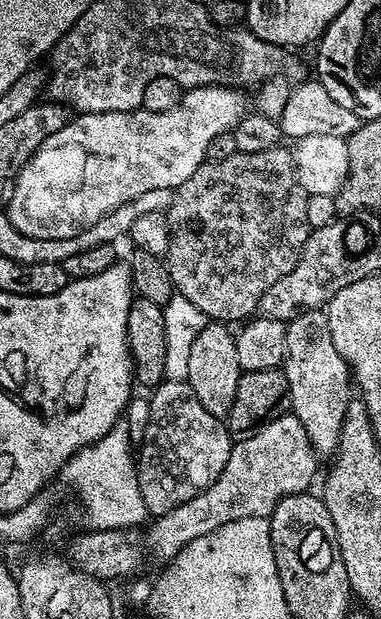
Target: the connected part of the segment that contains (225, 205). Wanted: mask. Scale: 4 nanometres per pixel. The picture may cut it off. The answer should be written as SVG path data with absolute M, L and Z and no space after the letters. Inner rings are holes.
M279 146L259 152L238 151L224 162L207 160L188 182L173 189L173 194L170 207L165 211L170 241L164 260L170 269L175 293L188 298L214 322L242 322L253 317L264 294L296 266L312 231L312 200L298 181L293 151Z

